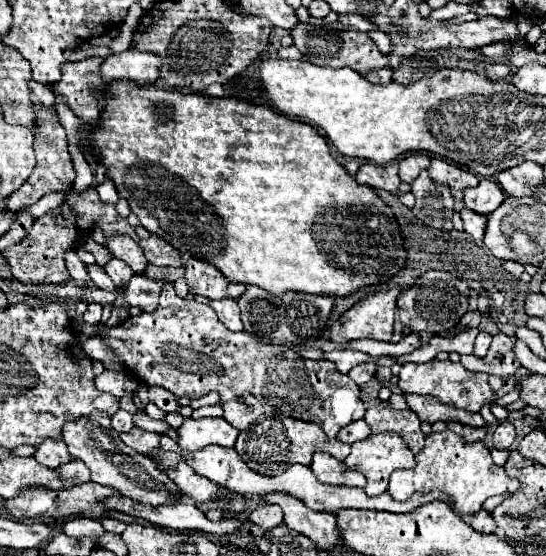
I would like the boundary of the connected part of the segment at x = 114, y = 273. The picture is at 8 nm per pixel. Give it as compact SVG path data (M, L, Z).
M120 259L108 261L108 265L106 265L104 271L106 271L108 277L116 283L116 287L126 287L128 281L132 279L132 275L134 275L134 273L130 271L130 267L126 267L126 263L122 263Z

